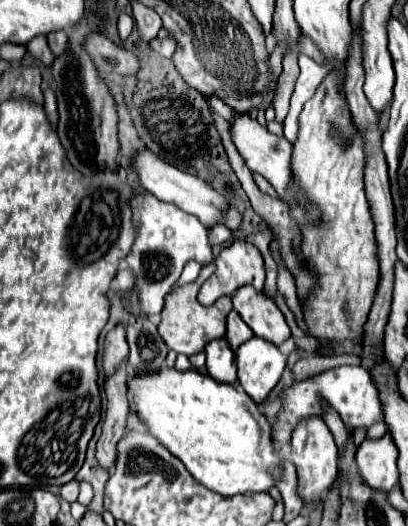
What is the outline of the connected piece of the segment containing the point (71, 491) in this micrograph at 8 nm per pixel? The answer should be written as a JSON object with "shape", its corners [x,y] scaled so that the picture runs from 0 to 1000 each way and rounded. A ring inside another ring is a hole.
{"shape":[[[174,913],[169,920],[150,924],[150,932],[145,932],[145,943],[150,943],[154,951],[164,951],[164,954],[184,954],[184,947],[189,947],[189,935],[194,935],[194,916],[189,916],[189,913]]]}

